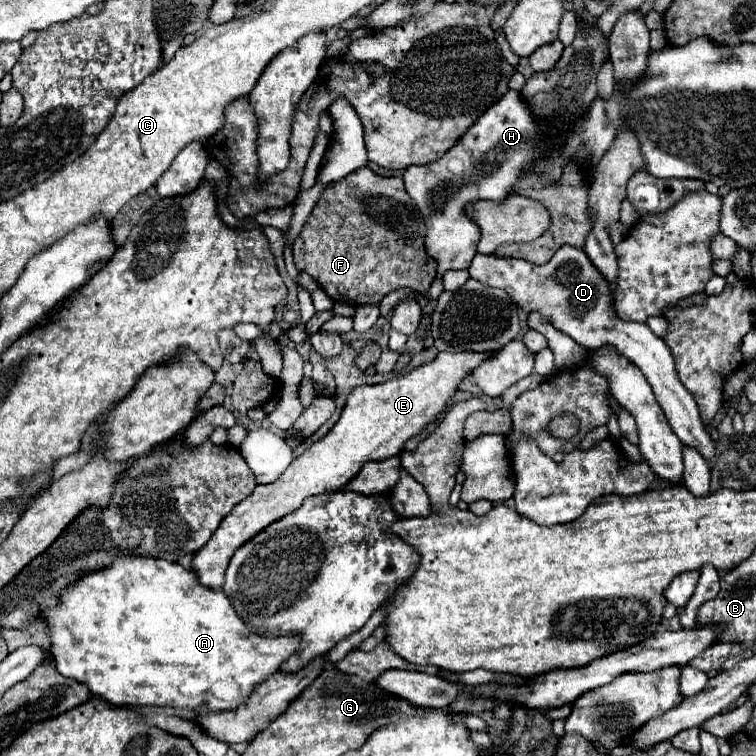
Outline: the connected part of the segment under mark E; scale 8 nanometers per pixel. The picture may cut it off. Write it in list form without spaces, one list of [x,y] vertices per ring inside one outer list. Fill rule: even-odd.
[[[437,353],[433,361],[413,369],[407,375],[353,389],[333,429],[299,455],[275,483],[257,485],[255,491],[235,505],[233,511],[221,521],[207,545],[193,555],[191,567],[199,581],[209,589],[221,589],[225,569],[235,549],[247,543],[249,537],[255,537],[255,533],[261,533],[267,525],[279,521],[279,517],[299,509],[307,497],[339,491],[361,471],[365,463],[385,461],[399,455],[411,437],[419,435],[445,411],[463,379],[469,377],[483,361],[491,359],[491,355],[495,353]]]

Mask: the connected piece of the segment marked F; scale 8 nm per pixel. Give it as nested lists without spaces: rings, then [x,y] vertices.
[[[361,167],[323,191],[315,209],[307,217],[307,223],[303,225],[297,241],[293,241],[293,261],[295,267],[301,273],[311,275],[335,303],[349,303],[357,307],[379,303],[395,289],[425,293],[437,275],[437,263],[427,257],[423,241],[425,221],[421,211],[407,195],[403,179],[381,177],[375,175],[369,167]]]

